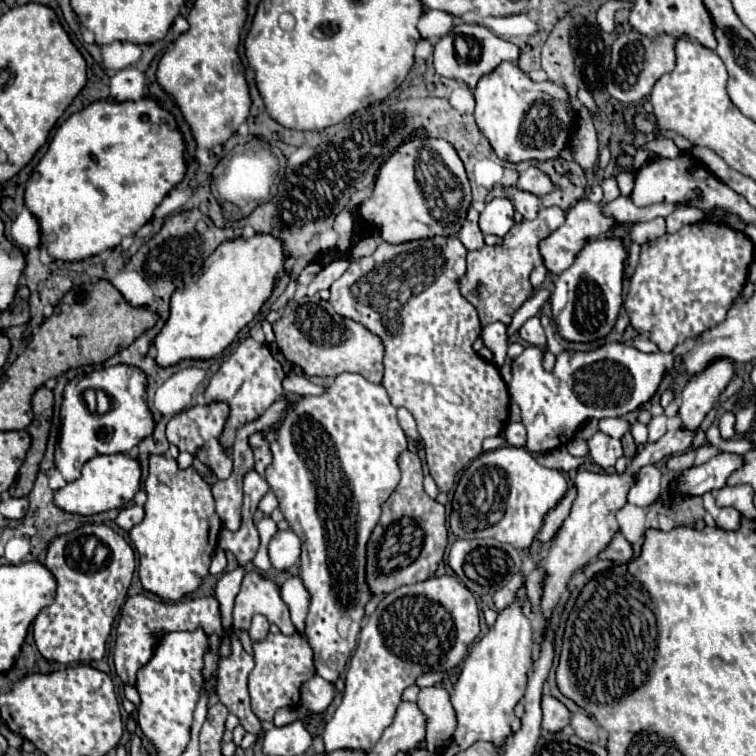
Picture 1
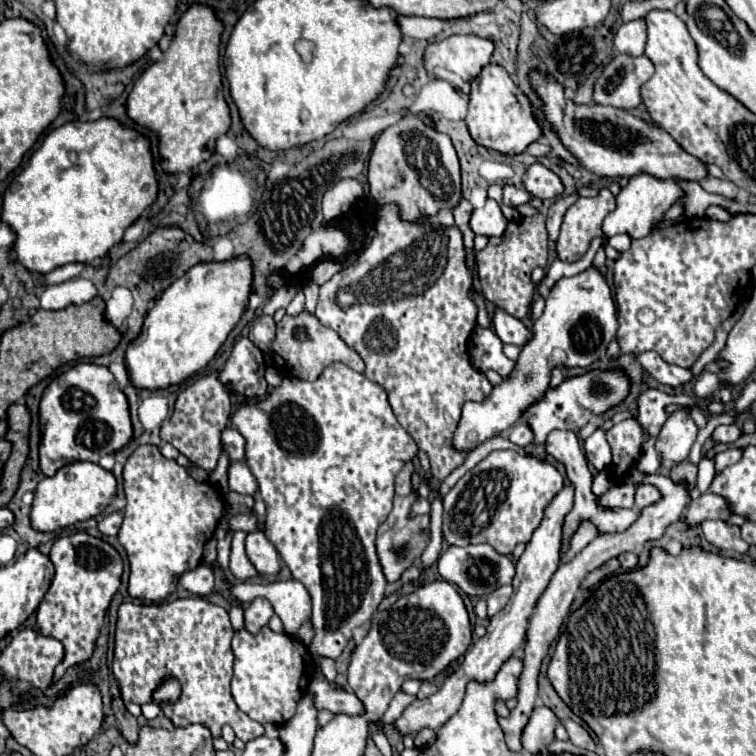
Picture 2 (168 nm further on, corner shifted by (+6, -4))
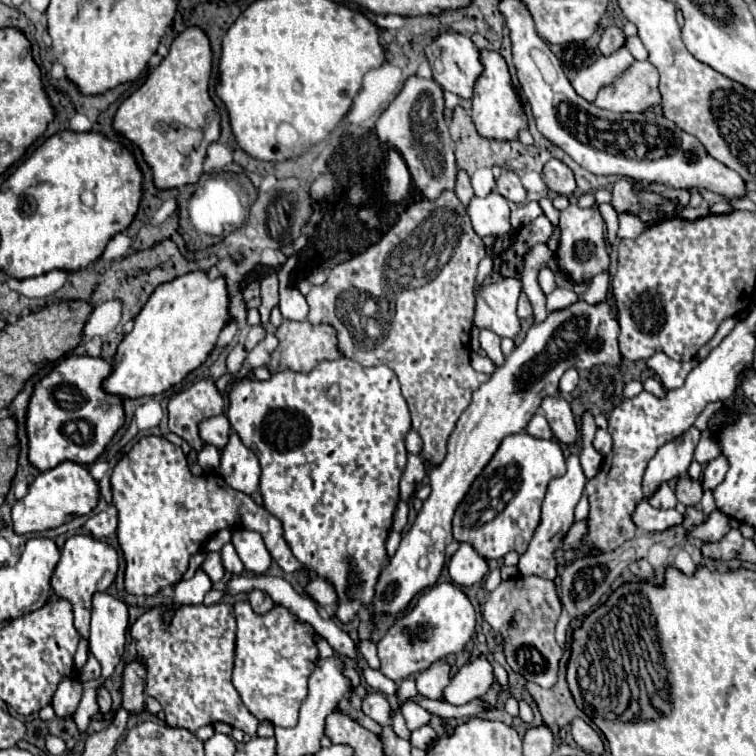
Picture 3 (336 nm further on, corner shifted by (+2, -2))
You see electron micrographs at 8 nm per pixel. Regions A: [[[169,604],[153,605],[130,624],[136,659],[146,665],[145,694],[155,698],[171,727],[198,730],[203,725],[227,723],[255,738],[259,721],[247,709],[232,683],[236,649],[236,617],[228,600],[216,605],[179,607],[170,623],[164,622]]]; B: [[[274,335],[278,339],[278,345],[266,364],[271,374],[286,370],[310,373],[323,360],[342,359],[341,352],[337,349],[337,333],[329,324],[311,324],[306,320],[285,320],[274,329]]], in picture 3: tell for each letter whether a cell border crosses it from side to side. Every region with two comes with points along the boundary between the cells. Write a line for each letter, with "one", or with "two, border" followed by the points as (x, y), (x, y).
A: one
B: one

